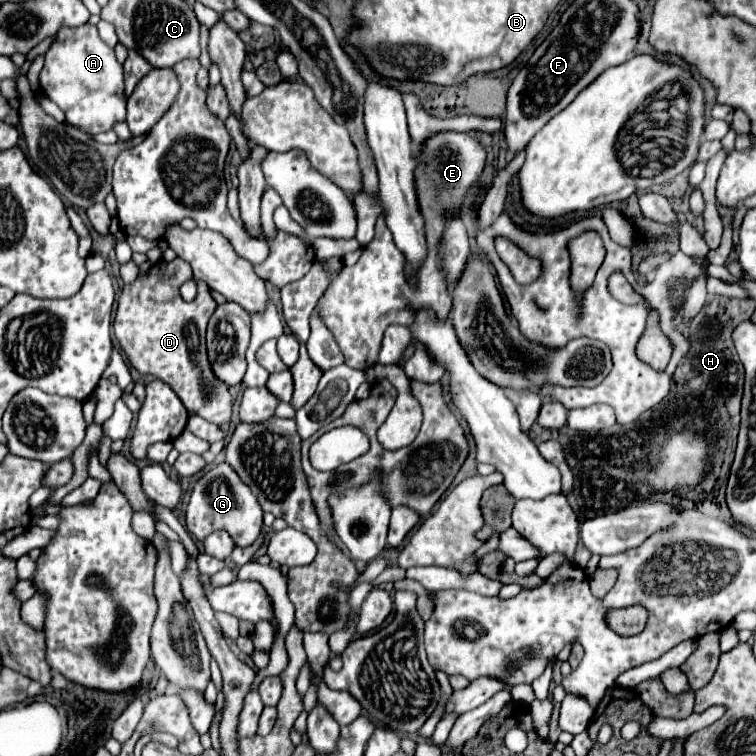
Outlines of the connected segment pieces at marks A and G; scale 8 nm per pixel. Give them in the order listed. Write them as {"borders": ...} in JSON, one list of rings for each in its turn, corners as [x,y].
{"borders":[[[[94,25],[62,27],[58,31],[58,39],[44,57],[40,87],[66,113],[66,121],[88,135],[110,131],[116,123],[126,121],[122,63],[118,63],[114,49],[100,39]]],[[[228,463],[214,465],[194,487],[190,495],[190,503],[186,509],[186,525],[194,539],[204,541],[208,533],[216,529],[224,529],[236,541],[238,547],[248,547],[256,541],[262,531],[262,507],[256,503],[254,493],[248,485],[236,475],[236,471]]]]}

